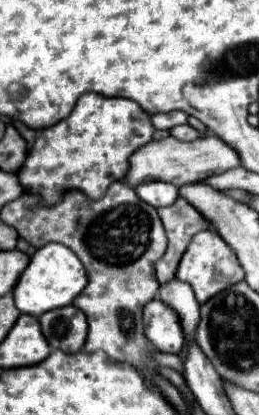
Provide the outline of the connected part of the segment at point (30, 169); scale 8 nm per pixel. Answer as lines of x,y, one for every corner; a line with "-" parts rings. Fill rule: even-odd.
86,93
78,99
70,117
38,133
24,165
18,169
18,179
24,191
42,195
46,205
54,205
70,189
80,189
90,199
100,199
110,183
126,177
130,155
144,147
154,131
150,113
142,111
136,101

